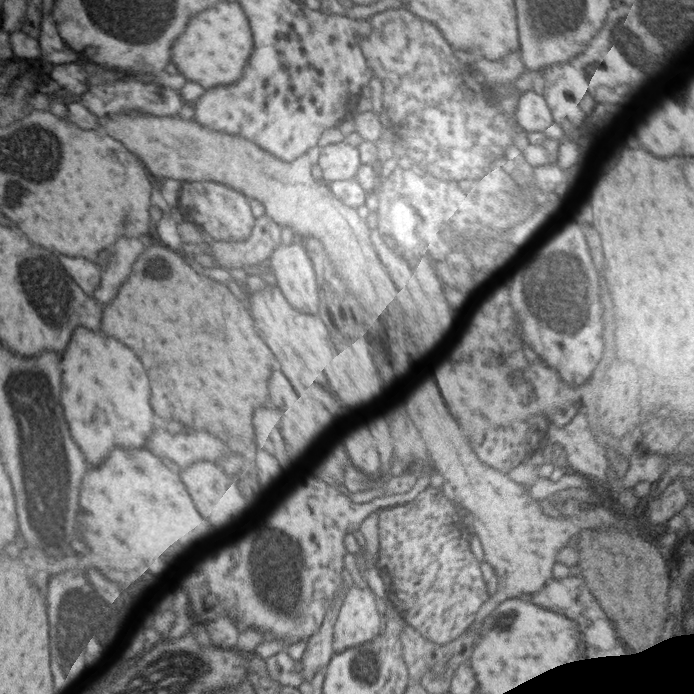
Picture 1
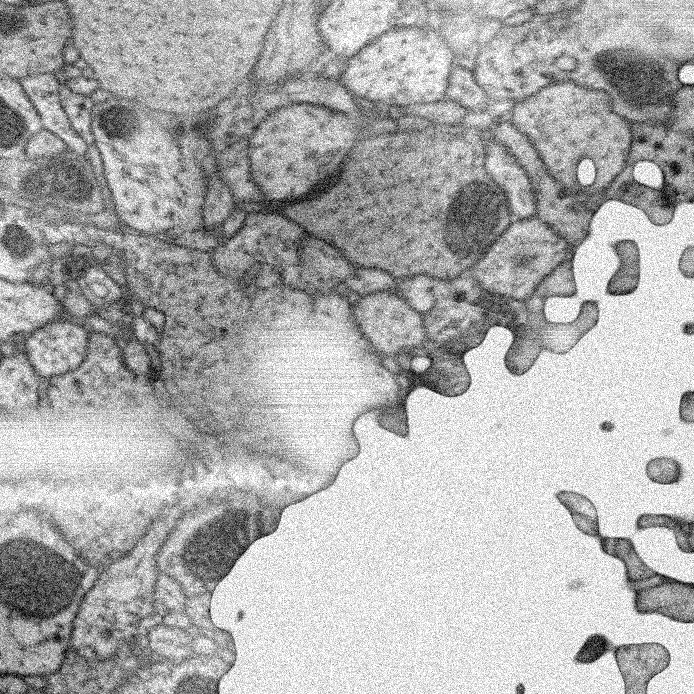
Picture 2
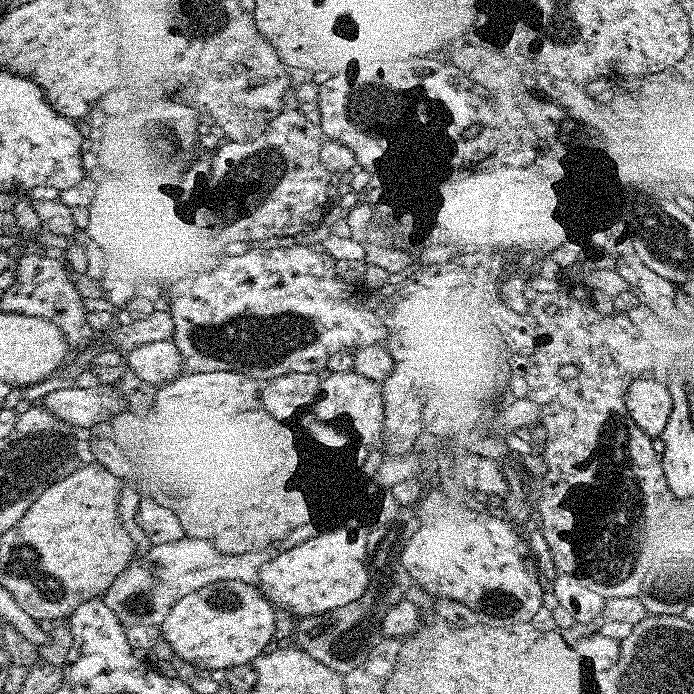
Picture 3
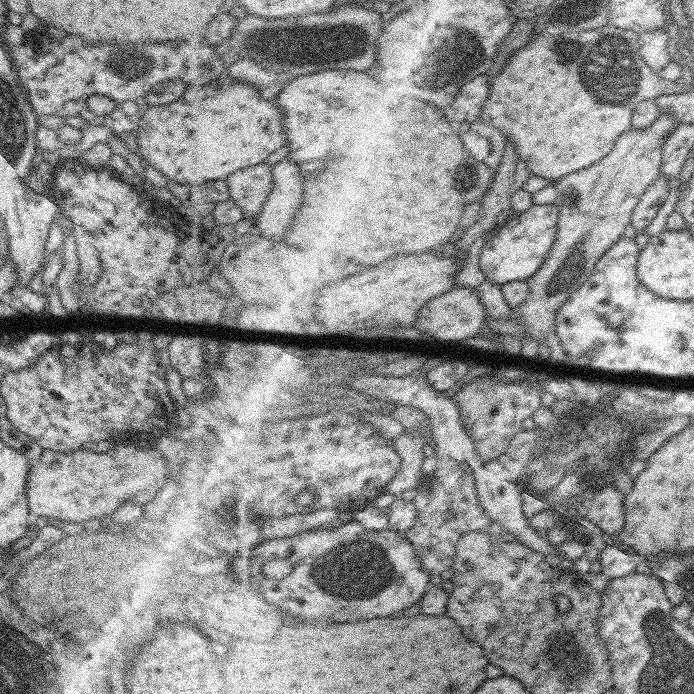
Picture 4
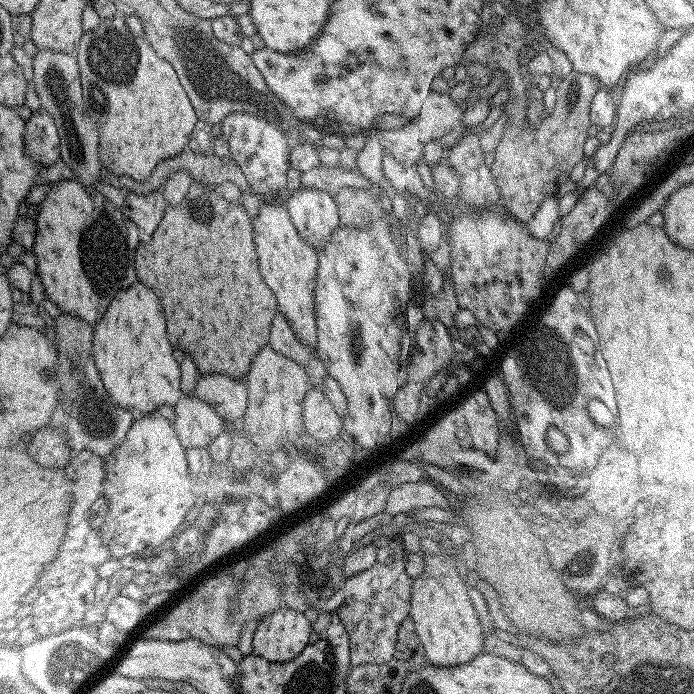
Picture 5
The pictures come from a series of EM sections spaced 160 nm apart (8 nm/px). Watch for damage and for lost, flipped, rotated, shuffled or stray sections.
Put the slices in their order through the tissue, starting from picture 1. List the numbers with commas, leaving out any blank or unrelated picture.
1, 4, 5, 3, 2

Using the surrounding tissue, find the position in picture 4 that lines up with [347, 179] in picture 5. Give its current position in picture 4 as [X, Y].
[516, 342]

